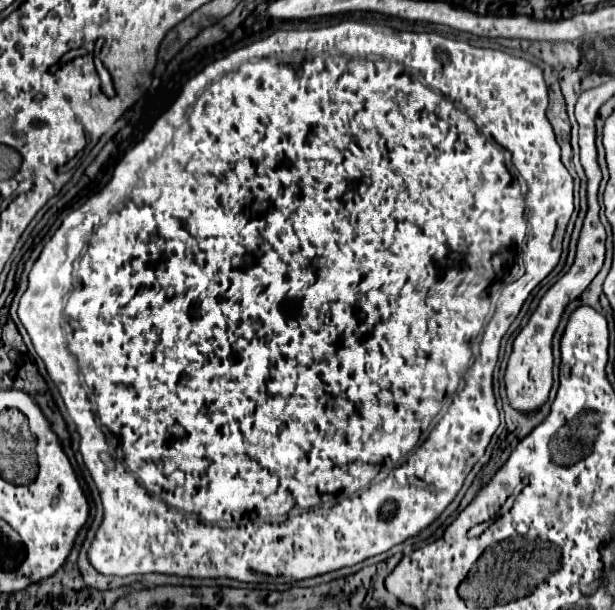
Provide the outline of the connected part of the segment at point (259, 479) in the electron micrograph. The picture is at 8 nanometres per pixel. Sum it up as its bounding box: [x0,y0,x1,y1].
[18,19,574,582]

